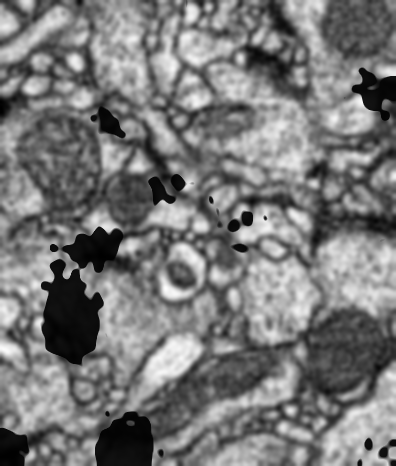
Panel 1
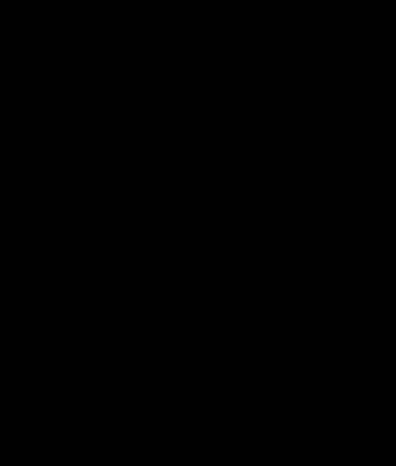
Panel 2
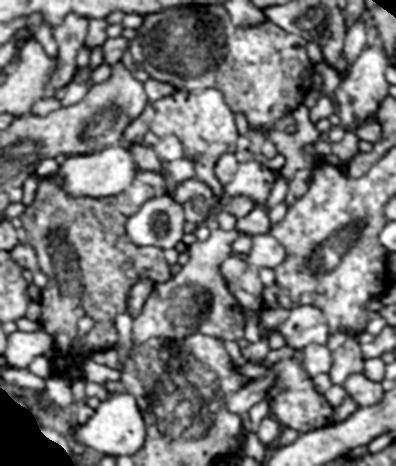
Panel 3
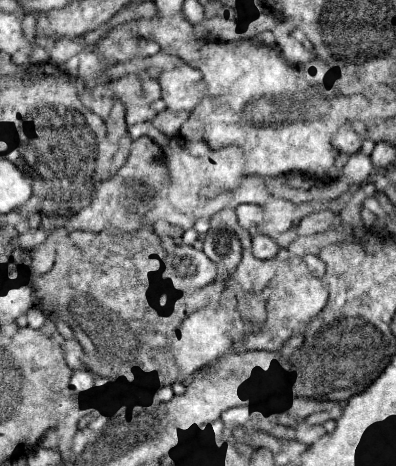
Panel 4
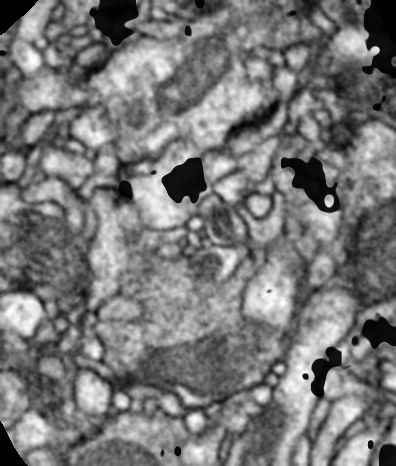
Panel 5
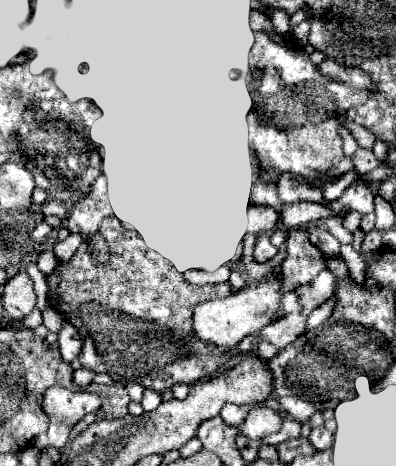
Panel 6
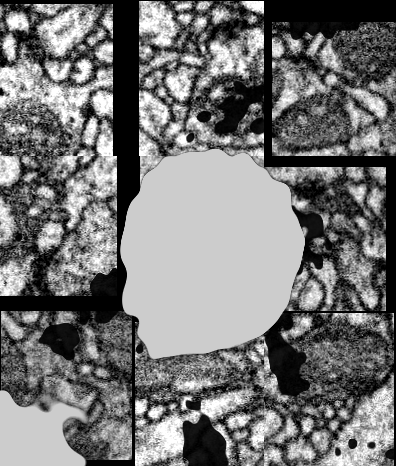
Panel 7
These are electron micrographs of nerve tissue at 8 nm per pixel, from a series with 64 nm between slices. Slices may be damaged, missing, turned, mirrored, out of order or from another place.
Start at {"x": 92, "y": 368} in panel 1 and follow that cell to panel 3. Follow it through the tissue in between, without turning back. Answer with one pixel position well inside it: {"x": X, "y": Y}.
{"x": 26, "y": 254}

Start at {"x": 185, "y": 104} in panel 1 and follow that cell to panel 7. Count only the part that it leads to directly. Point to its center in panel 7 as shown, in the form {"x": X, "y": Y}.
{"x": 180, "y": 82}

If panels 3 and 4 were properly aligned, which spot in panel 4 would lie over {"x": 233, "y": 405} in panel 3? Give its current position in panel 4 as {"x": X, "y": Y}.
{"x": 80, "y": 103}

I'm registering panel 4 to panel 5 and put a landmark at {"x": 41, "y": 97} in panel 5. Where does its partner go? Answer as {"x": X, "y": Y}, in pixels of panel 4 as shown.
{"x": 157, "y": 29}

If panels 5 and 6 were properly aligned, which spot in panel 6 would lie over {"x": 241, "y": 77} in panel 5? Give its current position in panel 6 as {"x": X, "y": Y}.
{"x": 328, "y": 136}

